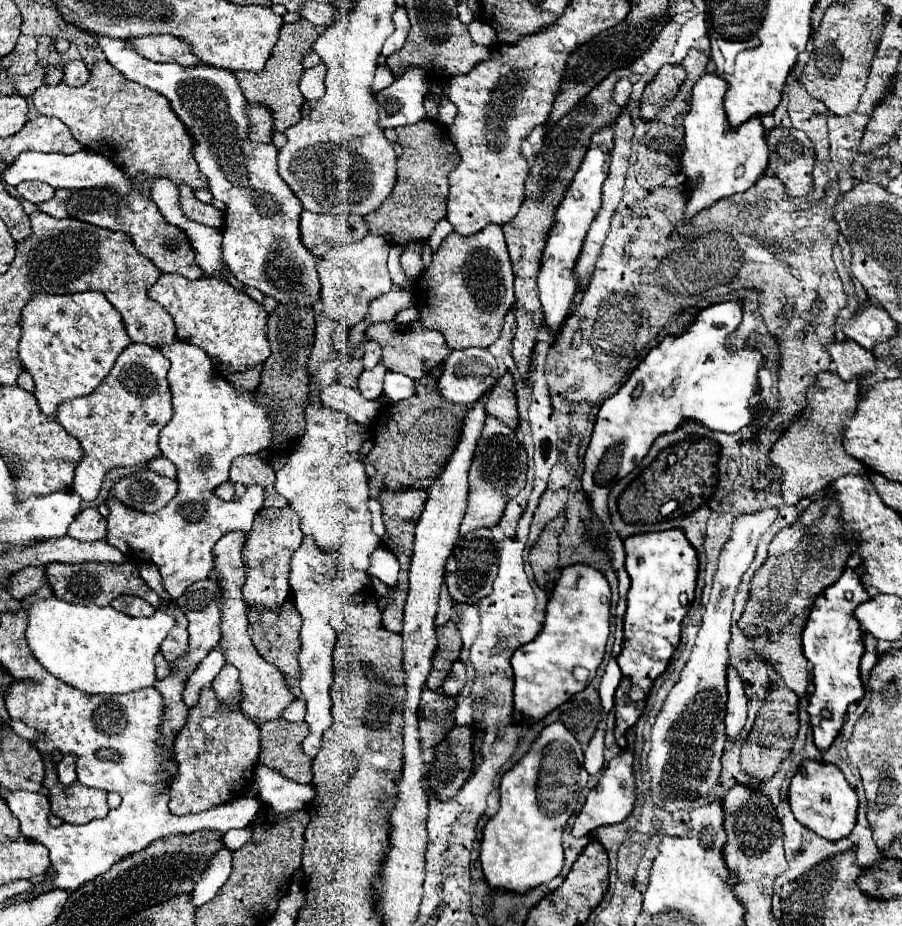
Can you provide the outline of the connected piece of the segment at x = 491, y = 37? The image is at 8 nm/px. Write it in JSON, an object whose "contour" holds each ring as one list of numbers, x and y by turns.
{"contour":[[474,20,472,24,468,24,468,30,470,30,470,36,476,44,484,44,484,46,494,46,496,44,496,32,486,22]]}

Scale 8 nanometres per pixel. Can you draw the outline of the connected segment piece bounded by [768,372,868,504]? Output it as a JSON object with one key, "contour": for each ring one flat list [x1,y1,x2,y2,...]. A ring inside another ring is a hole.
{"contour":[[834,372,816,374,814,386,806,392,804,410,792,420,788,430,774,442,768,458,772,464,782,468,782,496,786,504,796,504,802,496,810,496,824,490,832,478,844,474,868,472,862,462,850,458,842,448,842,420,852,414,860,400,860,382,842,380]]}

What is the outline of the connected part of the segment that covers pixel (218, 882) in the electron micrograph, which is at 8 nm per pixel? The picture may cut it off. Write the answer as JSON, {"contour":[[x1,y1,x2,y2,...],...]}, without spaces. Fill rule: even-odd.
{"contour":[[222,848,208,864,208,870,200,876,200,882,196,882,192,890,192,904,204,906,206,902,210,902,228,880,230,870,232,870,232,852,228,848]]}

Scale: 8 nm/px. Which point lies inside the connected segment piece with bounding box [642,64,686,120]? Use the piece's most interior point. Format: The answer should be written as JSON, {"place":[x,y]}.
{"place":[665,86]}

